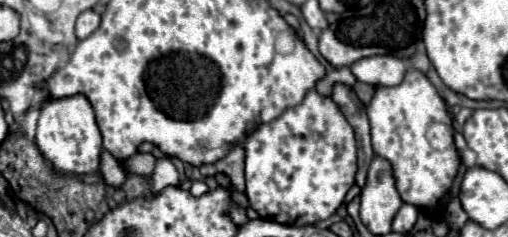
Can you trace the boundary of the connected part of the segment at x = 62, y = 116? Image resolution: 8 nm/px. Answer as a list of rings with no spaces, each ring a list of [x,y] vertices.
[[[71,96],[67,100],[47,100],[43,102],[41,116],[37,122],[37,148],[43,158],[51,164],[51,168],[59,174],[95,174],[99,170],[101,160],[101,132],[95,122],[95,114],[91,104],[87,104],[85,96]]]

